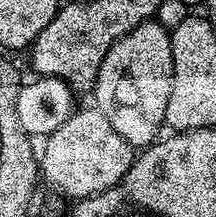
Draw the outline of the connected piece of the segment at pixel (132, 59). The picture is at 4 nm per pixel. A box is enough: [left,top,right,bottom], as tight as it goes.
[91,19,173,151]

